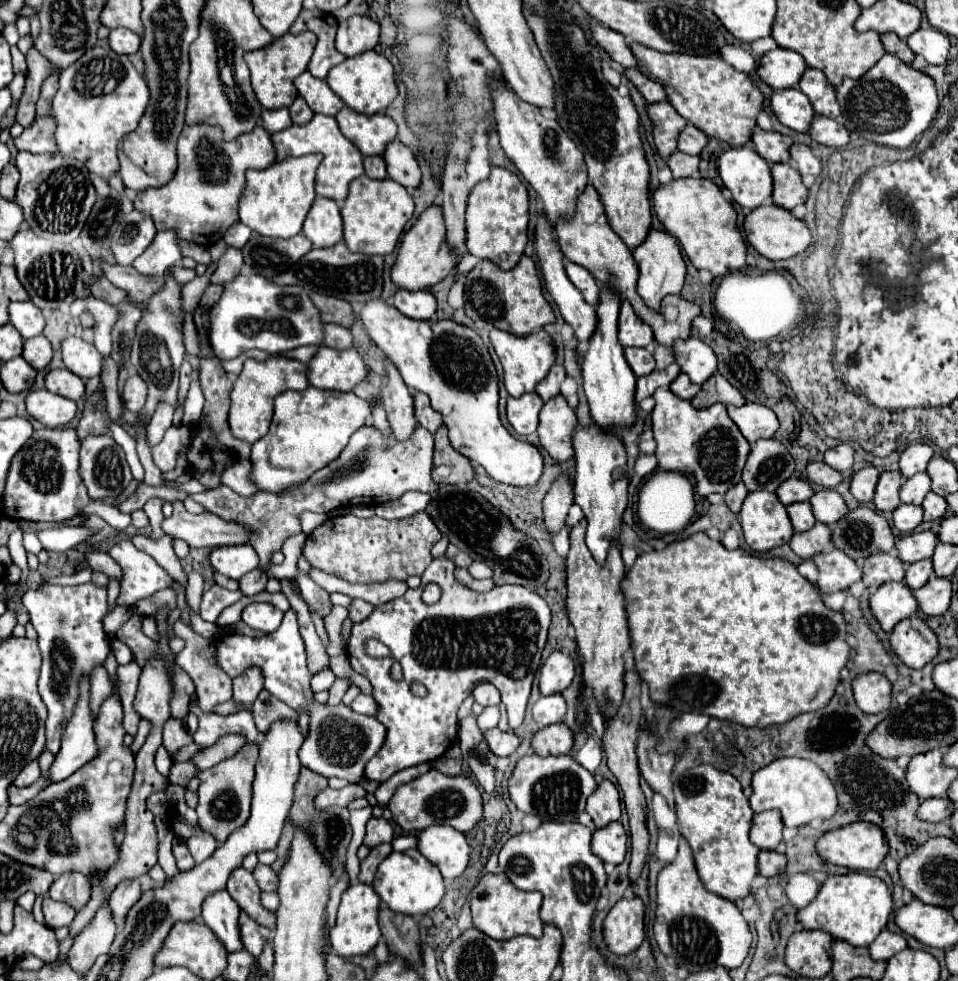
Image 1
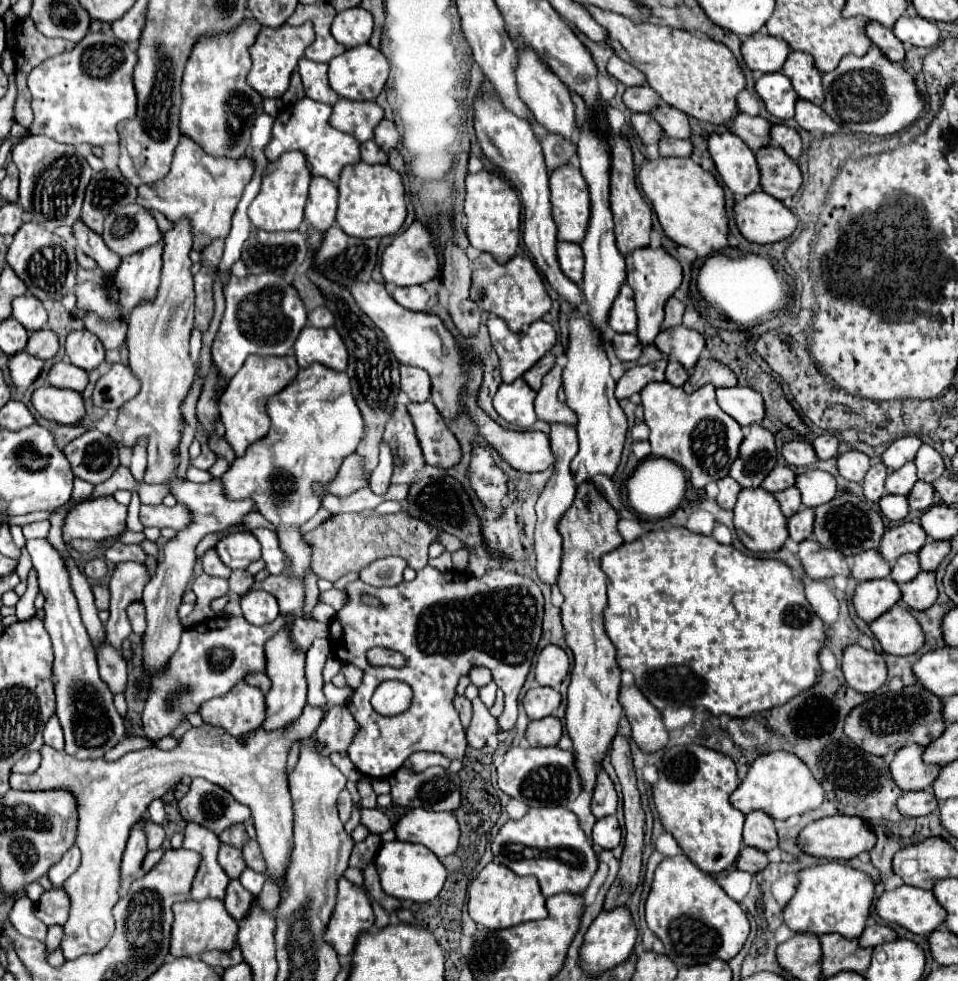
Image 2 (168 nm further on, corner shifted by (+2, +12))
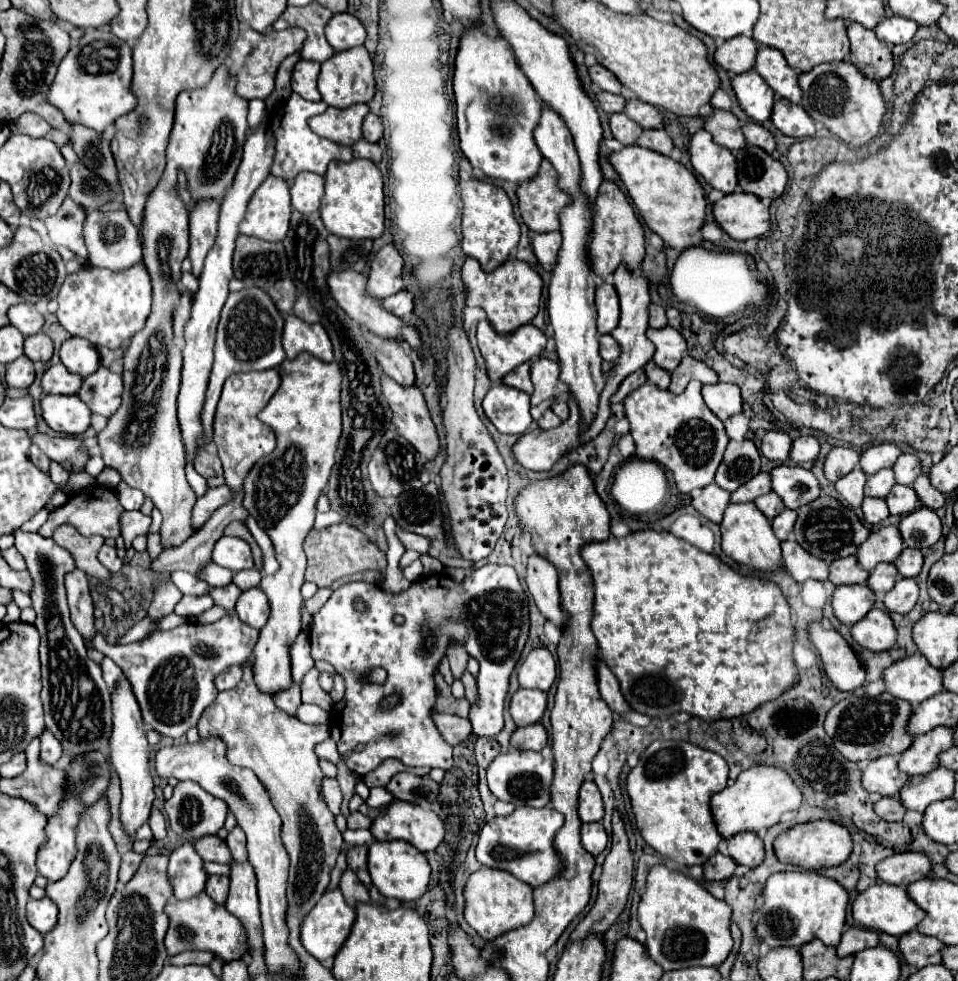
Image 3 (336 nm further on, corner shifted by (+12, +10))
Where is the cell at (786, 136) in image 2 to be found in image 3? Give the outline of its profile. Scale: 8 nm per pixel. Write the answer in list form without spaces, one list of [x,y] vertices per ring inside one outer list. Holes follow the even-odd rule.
[[[749,122],[749,124],[743,126],[743,134],[745,134],[745,138],[747,138],[747,142],[749,142],[751,146],[759,146],[759,148],[763,148],[765,152],[773,154],[773,150],[775,150],[777,144],[775,144],[773,134],[771,134],[765,126],[761,126],[761,124],[757,124],[757,122]]]

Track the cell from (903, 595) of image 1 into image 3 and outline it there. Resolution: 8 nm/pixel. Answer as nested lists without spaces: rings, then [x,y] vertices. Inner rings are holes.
[[[839,586],[833,594],[833,610],[839,622],[853,626],[875,604],[875,592],[869,586]]]

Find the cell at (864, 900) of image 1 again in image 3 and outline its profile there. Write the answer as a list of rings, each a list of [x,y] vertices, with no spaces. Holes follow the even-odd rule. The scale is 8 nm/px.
[[[811,870],[779,872],[767,880],[763,894],[765,894],[763,904],[765,918],[761,922],[757,920],[755,930],[757,936],[761,936],[769,944],[769,948],[777,946],[801,948],[813,938],[823,940],[827,946],[839,944],[845,926],[849,894],[841,884],[837,884],[837,880]]]

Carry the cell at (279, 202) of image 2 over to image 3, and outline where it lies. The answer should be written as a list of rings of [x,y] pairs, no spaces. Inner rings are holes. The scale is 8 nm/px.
[[[269,174],[251,198],[247,216],[239,226],[241,234],[257,236],[269,242],[283,240],[291,218],[289,190],[291,186],[287,180]]]

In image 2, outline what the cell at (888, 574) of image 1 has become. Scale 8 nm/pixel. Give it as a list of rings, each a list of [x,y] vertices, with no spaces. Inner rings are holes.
[[[865,550],[865,552],[857,554],[857,556],[853,556],[851,576],[857,582],[887,578],[889,574],[891,574],[891,564],[885,562],[877,550]]]

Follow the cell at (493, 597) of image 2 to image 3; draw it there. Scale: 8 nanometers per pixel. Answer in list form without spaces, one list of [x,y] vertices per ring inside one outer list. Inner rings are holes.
[[[485,564],[481,568],[471,570],[463,582],[453,582],[445,574],[427,576],[417,582],[411,582],[411,586],[399,594],[391,594],[379,588],[377,584],[367,584],[367,582],[347,582],[341,588],[337,588],[327,600],[327,604],[313,616],[309,636],[311,636],[313,660],[329,662],[345,678],[347,690],[345,698],[341,700],[341,710],[335,714],[335,718],[339,728],[337,748],[347,768],[357,772],[359,776],[365,776],[373,772],[387,758],[397,758],[407,766],[429,766],[443,770],[453,768],[453,748],[443,740],[431,718],[437,700],[435,674],[439,662],[443,660],[449,648],[449,642],[463,644],[469,656],[479,660],[481,702],[477,704],[477,708],[481,710],[481,736],[487,738],[497,736],[503,730],[503,710],[505,710],[505,696],[509,692],[509,676],[523,652],[527,634],[529,634],[529,600],[519,584],[513,566]],[[357,596],[367,604],[365,612],[357,612],[353,608],[353,600]],[[395,614],[401,614],[405,618],[403,626],[393,624]],[[375,668],[387,670],[387,680],[383,684],[371,684],[365,680],[365,676]],[[389,694],[399,694],[401,704],[397,704],[389,712],[379,712],[379,700],[383,700]],[[389,732],[397,734],[399,738],[383,738]],[[357,744],[365,744],[367,746],[365,752],[355,752]]]

